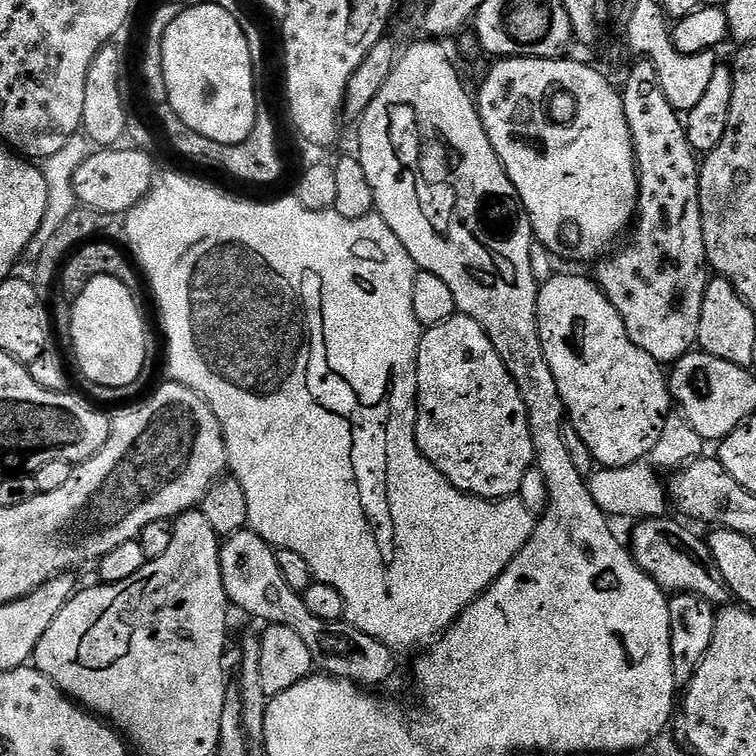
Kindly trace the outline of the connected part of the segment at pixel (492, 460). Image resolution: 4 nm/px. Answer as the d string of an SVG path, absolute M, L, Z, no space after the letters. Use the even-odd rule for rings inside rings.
M459 314L452 316L446 322L427 329L420 337L420 349L416 359L416 441L418 450L435 468L442 473L455 488L468 496L480 496L483 500L507 500L515 497L522 486L522 478L526 478L529 468L533 467L536 451L530 438L530 422L526 414L526 402L522 402L522 394L518 394L518 386L514 386L514 378L510 378L510 370L502 362L498 350L494 350L494 342L469 316Z

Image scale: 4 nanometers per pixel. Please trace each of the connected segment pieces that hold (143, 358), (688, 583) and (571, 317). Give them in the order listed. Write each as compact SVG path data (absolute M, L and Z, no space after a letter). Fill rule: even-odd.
M99 276L82 290L82 294L71 305L72 308L72 348L76 351L76 364L80 372L89 380L89 385L121 388L130 386L134 378L145 375L144 363L148 360L148 328L144 316L136 305L137 297L118 278Z
M657 518L642 520L635 525L632 532L630 551L636 559L636 565L643 570L651 580L663 588L665 593L694 594L703 596L713 606L724 606L733 599L732 591L724 584L722 574L714 562L708 549L707 539L695 536L687 523L679 519ZM684 523L684 524L679 524Z
M553 274L546 283L539 285L536 293L536 317L538 318L538 334L542 338L542 350L546 354L546 362L550 362L550 374L554 374L554 382L558 382L558 394L564 403L567 419L570 421L570 426L574 430L578 430L582 442L586 442L586 446L590 446L593 461L600 468L625 468L649 456L654 450L654 446L658 446L658 442L662 438L664 424L670 419L671 412L668 411L673 411L674 408L670 380L665 369L657 360L650 358L650 354L646 354L646 350L634 346L634 342L622 322L622 314L618 314L618 310L614 310L610 298L606 298L600 285L596 283L595 279L589 277L587 280L584 276Z

